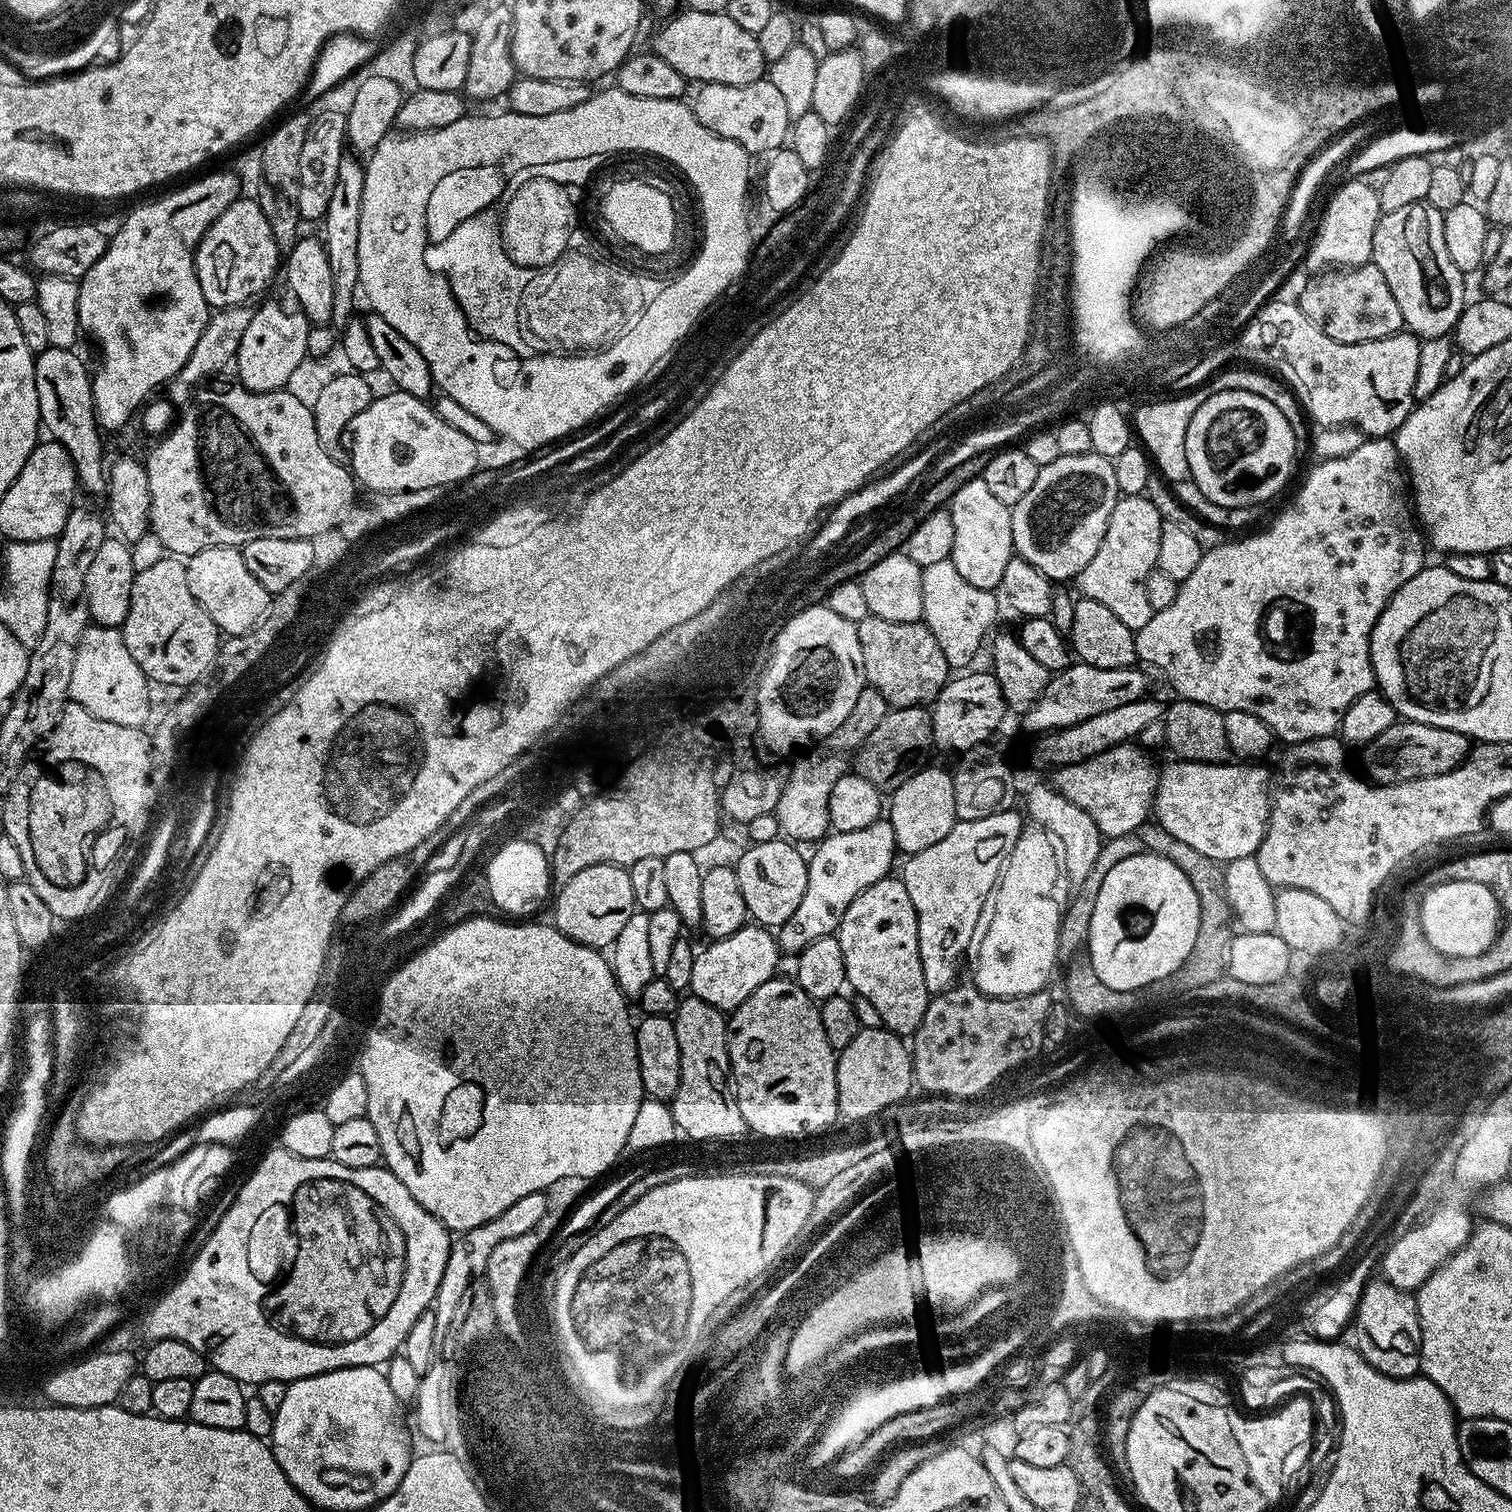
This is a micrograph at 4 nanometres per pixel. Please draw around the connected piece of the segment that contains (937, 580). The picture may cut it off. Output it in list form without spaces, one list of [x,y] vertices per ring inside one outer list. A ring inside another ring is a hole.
[[[950,558],[934,562],[934,566],[926,566],[922,570],[922,620],[934,638],[938,638],[938,646],[942,646],[942,654],[946,654],[949,669],[967,669],[971,665],[968,663],[975,658],[980,643],[989,639],[988,631],[996,620],[996,600],[998,604],[995,591],[966,582]]]

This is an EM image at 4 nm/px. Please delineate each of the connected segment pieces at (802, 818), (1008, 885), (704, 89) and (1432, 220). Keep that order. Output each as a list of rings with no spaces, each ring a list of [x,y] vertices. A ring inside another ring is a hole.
[[[865,686],[862,694],[858,694],[858,702],[854,702],[854,710],[850,710],[850,718],[846,718],[846,722],[842,722],[838,730],[825,736],[819,746],[805,751],[805,756],[796,765],[791,765],[788,781],[775,811],[780,831],[789,841],[819,842],[829,835],[830,790],[834,790],[834,782],[838,782],[838,778],[848,775],[862,742],[866,742],[866,738],[874,734],[878,722],[882,722],[889,711],[886,698],[882,698],[878,690]]]
[[[1029,823],[1020,831],[1018,842],[1014,842],[1014,850],[1010,850],[996,879],[994,895],[990,900],[990,915],[983,925],[982,935],[979,937],[980,945],[979,940],[975,945],[975,948],[977,947],[975,991],[989,998],[1003,998],[1034,994],[1049,987],[1048,979],[1051,978],[1052,971],[1056,972],[1058,968],[1062,904],[1052,897],[1052,891],[1056,888],[1056,879],[1059,876],[1062,876],[1062,868],[1058,863],[1058,848],[1053,837],[1049,836],[1044,828]]]
[[[768,78],[755,80],[746,86],[700,84],[697,89],[696,101],[691,101],[690,107],[698,122],[702,122],[706,130],[738,142],[750,154],[771,154],[789,139],[790,119],[785,99]]]
[[[1427,202],[1402,206],[1402,210],[1385,212],[1376,223],[1371,263],[1382,270],[1398,310],[1402,310],[1404,328],[1421,341],[1447,336],[1464,312],[1465,273],[1454,266],[1446,251],[1446,234],[1442,234],[1444,213]]]

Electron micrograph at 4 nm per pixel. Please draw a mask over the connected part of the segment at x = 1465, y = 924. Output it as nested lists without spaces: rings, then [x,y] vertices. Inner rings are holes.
[[[1446,882],[1425,891],[1421,898],[1422,930],[1434,950],[1447,956],[1474,958],[1494,942],[1502,927],[1500,903],[1482,882]]]

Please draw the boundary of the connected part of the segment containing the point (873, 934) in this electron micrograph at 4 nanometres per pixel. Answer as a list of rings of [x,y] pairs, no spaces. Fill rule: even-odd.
[[[885,878],[874,882],[850,906],[846,906],[846,914],[842,918],[838,935],[842,946],[842,958],[846,962],[846,984],[857,996],[866,998],[878,1009],[881,1025],[889,1032],[895,1032],[901,1038],[910,1038],[918,1030],[922,1022],[922,1014],[926,1014],[926,1006],[930,1003],[930,993],[926,986],[926,978],[922,978],[922,958],[918,954],[918,918],[914,914],[914,902],[910,902],[910,894],[906,894],[903,879]]]

